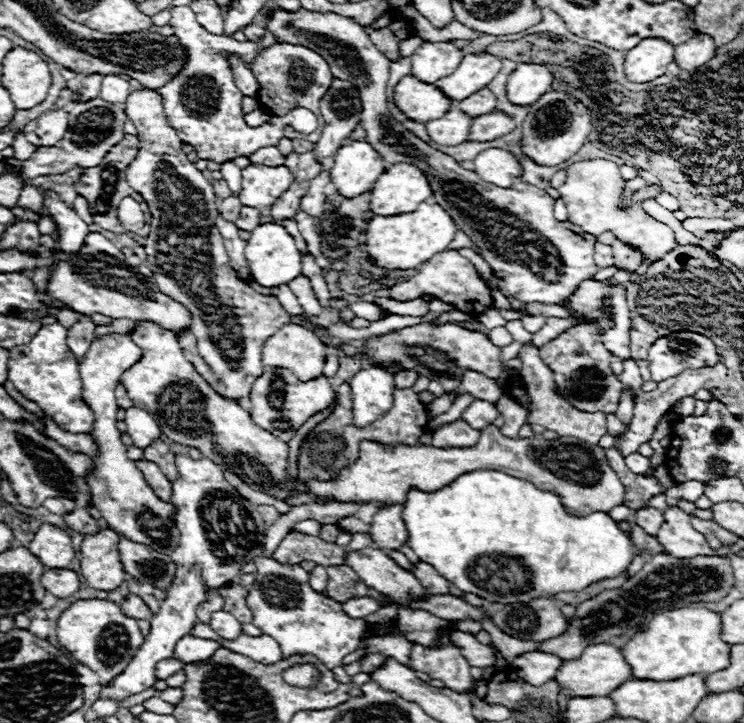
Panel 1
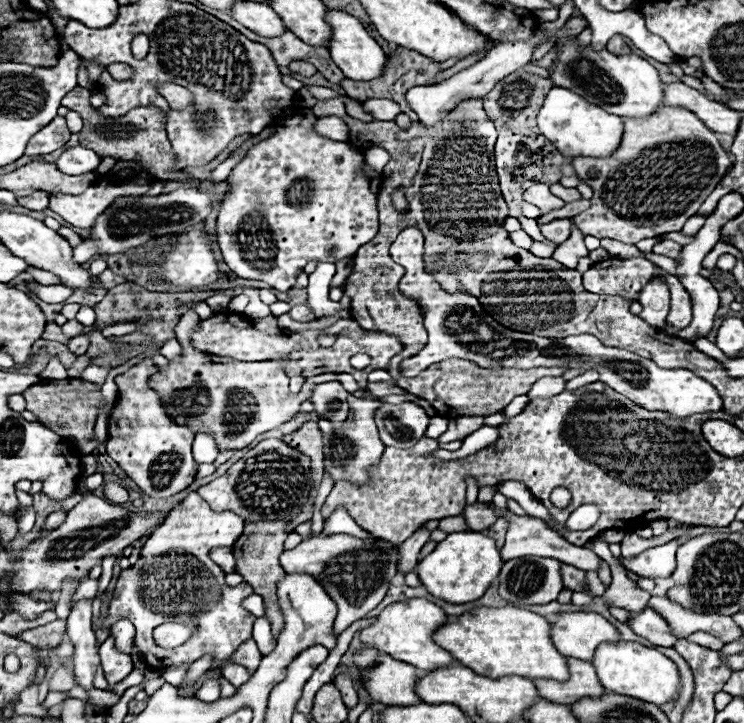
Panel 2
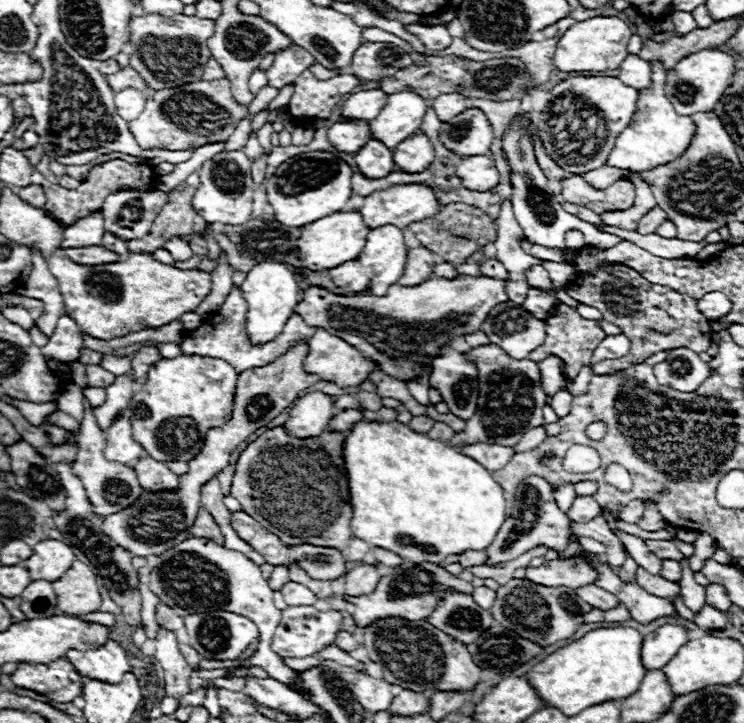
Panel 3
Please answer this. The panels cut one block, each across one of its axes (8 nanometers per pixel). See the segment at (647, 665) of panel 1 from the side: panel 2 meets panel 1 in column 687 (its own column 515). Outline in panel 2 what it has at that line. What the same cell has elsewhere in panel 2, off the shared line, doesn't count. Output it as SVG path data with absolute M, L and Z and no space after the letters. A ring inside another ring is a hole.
M502 606L502 608L474 608L462 616L452 616L438 632L434 632L434 642L444 650L452 652L454 658L472 668L480 676L504 678L548 678L564 682L570 678L566 656L562 656L550 640L552 624L530 610Z

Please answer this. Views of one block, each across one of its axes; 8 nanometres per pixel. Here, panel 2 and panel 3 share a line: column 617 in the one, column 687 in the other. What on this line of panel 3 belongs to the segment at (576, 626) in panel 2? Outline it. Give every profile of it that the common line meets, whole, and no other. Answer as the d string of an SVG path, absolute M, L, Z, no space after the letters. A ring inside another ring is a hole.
M664 624L658 630L646 634L642 642L644 668L656 670L666 666L688 640L690 640L688 630L678 624Z

